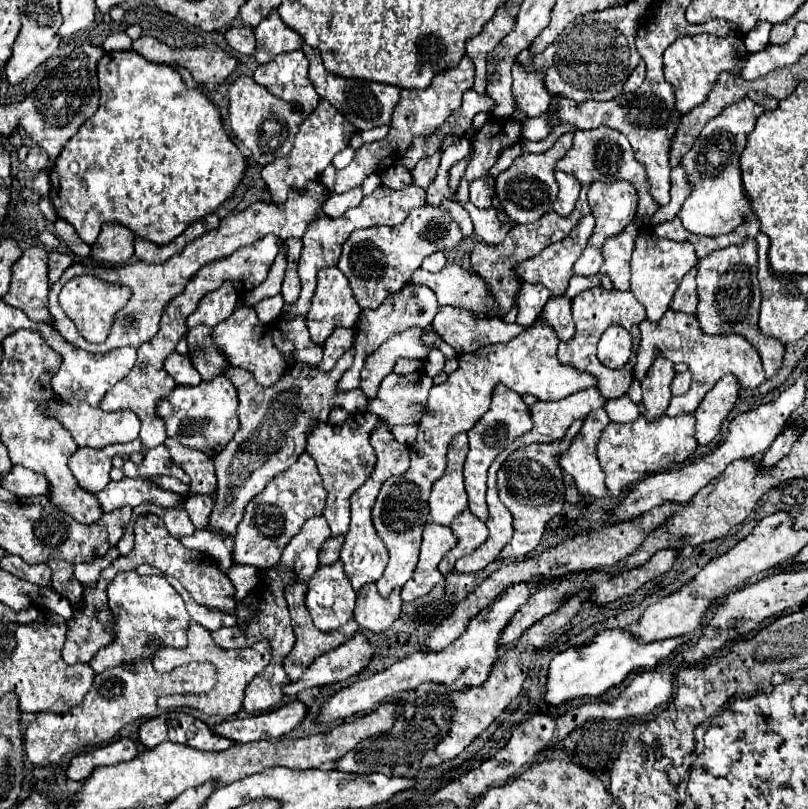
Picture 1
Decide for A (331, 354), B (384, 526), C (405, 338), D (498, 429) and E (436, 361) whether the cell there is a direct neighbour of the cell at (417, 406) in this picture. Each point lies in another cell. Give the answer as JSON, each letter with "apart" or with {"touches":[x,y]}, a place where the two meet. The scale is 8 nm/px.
{"A":"apart","B":{"touches":[426,405]},"C":{"touches":[380,384]},"D":"apart","E":{"touches":[426,374]}}

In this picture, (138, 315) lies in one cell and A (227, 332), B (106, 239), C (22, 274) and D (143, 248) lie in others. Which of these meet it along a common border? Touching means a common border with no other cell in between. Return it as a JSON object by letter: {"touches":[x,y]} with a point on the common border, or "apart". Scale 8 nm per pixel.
{"A":"apart","B":{"touches":[101,262]},"C":{"touches":[47,304]},"D":{"touches":[151,262]}}

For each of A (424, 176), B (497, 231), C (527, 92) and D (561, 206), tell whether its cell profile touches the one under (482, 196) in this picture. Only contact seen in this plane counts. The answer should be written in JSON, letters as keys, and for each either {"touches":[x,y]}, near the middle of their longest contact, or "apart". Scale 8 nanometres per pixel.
{"A":"apart","B":{"touches":[479,207]},"C":"apart","D":"apart"}

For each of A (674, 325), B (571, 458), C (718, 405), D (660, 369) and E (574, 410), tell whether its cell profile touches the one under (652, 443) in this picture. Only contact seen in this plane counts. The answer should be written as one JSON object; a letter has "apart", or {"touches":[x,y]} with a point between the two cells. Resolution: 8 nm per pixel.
{"A":{"touches":[678,415]},"B":{"touches":[598,459]},"C":{"touches":[694,430]},"D":{"touches":[651,421]},"E":"apart"}

